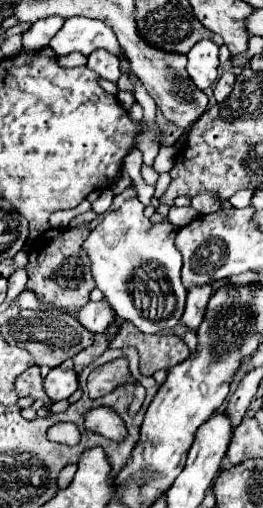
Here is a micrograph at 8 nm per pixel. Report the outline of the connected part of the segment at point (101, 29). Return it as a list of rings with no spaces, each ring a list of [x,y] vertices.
[[[89,17],[65,19],[65,25],[51,39],[49,45],[55,49],[57,55],[67,55],[73,51],[81,51],[83,55],[89,55],[95,49],[107,49],[115,55],[121,53],[119,41],[111,31],[111,27],[107,27],[103,21]]]

